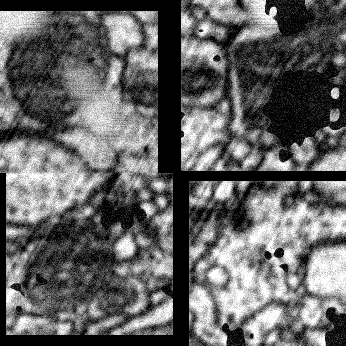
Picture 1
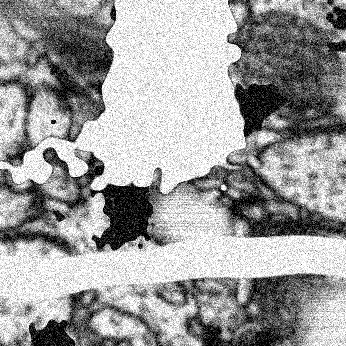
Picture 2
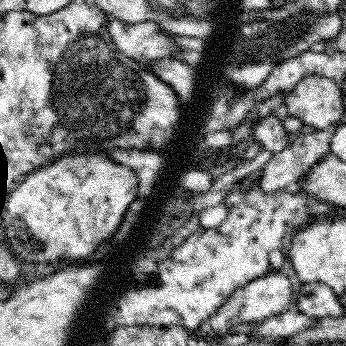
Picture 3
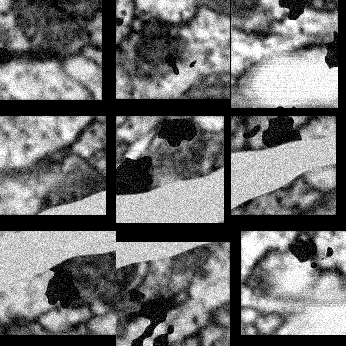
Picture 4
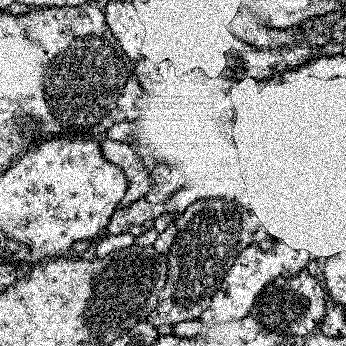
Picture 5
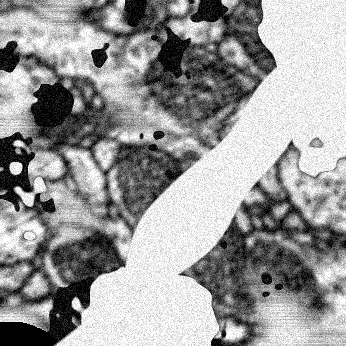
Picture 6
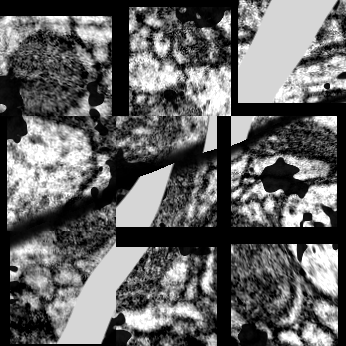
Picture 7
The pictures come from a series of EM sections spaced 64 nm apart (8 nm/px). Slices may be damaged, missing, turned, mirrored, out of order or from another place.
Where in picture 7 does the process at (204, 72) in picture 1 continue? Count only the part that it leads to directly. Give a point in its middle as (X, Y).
(145, 72)

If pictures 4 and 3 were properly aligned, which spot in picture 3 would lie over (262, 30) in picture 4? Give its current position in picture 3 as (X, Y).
(254, 68)

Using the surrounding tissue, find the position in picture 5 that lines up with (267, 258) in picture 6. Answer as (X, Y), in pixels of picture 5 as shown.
(144, 266)

